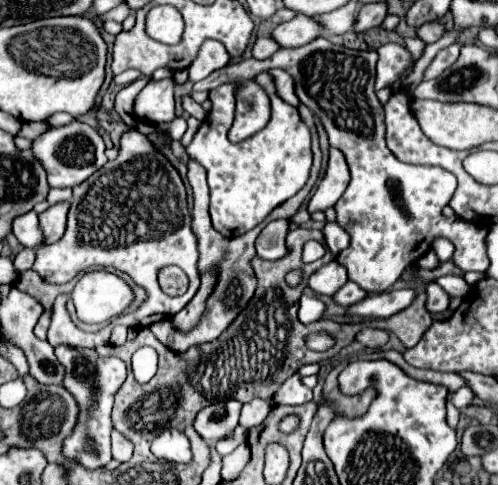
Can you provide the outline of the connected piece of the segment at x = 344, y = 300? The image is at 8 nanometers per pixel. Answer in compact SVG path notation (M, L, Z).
M350 280L334 294L334 300L336 300L338 304L342 304L342 306L356 304L356 302L360 302L362 298L366 298L366 292L364 292L360 286L356 286L354 282L350 282Z

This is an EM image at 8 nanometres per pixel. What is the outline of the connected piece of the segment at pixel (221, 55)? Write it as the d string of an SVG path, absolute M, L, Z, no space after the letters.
M206 40L198 52L198 58L188 68L188 80L198 82L210 76L214 70L224 68L228 62L230 62L230 56L226 54L224 46L216 40Z

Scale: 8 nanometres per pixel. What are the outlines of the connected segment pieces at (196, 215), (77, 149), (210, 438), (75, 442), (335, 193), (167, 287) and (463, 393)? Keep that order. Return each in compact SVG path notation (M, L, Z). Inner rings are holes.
M300 104L298 106L298 112L302 116L302 120L310 126L312 130L312 152L314 152L314 166L312 166L312 174L310 174L310 180L306 182L306 186L296 194L292 196L290 200L286 200L284 204L276 206L256 228L246 232L244 236L238 236L238 238L228 238L222 236L218 231L212 229L211 218L209 215L209 187L206 184L206 172L204 168L200 168L200 164L196 164L196 160L190 158L188 162L188 182L192 186L193 193L193 210L192 210L192 231L194 232L198 240L198 270L200 275L204 273L206 268L210 268L214 262L220 266L220 274L218 274L218 282L216 282L216 288L214 292L210 294L208 302L206 302L206 312L202 316L202 322L200 326L196 326L192 332L188 334L182 334L182 332L176 332L170 324L170 320L160 320L156 324L152 324L152 332L156 334L156 338L166 346L170 348L172 352L176 354L182 354L186 352L188 348L192 346L200 346L200 344L206 344L206 342L212 342L212 340L218 340L222 336L222 332L228 328L228 324L232 324L232 320L238 316L238 312L242 312L246 306L248 306L248 300L254 296L254 290L256 290L256 274L254 274L254 268L252 268L252 256L256 256L255 241L258 234L262 232L262 228L266 227L269 222L278 220L278 218L292 218L298 208L302 206L302 202L306 200L306 196L310 194L310 190L314 188L316 180L318 180L318 172L320 172L320 166L322 166L322 152L320 152L320 146L318 146L318 132L316 132L316 124L314 124L314 114L304 106Z
M78 120L66 126L48 130L46 134L42 134L32 142L32 150L34 150L34 156L44 164L48 172L48 184L52 188L74 188L86 178L90 178L96 170L100 170L108 160L104 154L106 146L102 136L92 126Z
M238 400L210 404L198 412L194 428L208 444L216 444L216 440L222 440L234 432L234 428L238 426L240 408L242 404Z
M68 344L58 346L56 356L58 356L60 364L64 364L64 368L66 368L64 388L70 390L72 396L80 404L78 424L76 424L72 436L68 436L64 440L64 456L78 460L86 468L106 466L112 460L110 410L112 410L116 390L126 380L126 366L118 358L102 358L94 348L68 348Z
M330 148L326 176L318 184L314 196L308 204L308 212L318 212L318 210L326 210L330 206L334 206L336 200L340 200L340 196L344 194L344 188L348 188L348 180L350 180L350 172L348 172L344 154L338 148Z
M167 266L160 270L158 274L160 288L168 296L180 296L188 290L188 278L177 266Z
M464 386L464 388L458 388L456 392L452 392L452 396L448 396L446 400L452 400L452 404L456 404L456 408L464 408L472 402L472 398L474 398L474 392L468 386Z

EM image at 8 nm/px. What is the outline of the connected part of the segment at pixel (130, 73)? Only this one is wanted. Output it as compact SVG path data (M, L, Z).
M128 69L123 73L115 76L113 81L115 84L121 85L124 87L132 83L133 81L137 80L138 78L140 78L140 76L141 76L141 73L138 70Z

